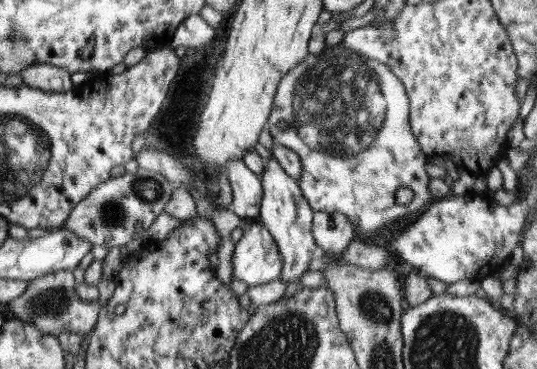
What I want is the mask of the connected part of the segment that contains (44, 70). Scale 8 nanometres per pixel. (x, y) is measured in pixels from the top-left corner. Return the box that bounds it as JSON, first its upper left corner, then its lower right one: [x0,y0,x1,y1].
[22,64,75,93]

